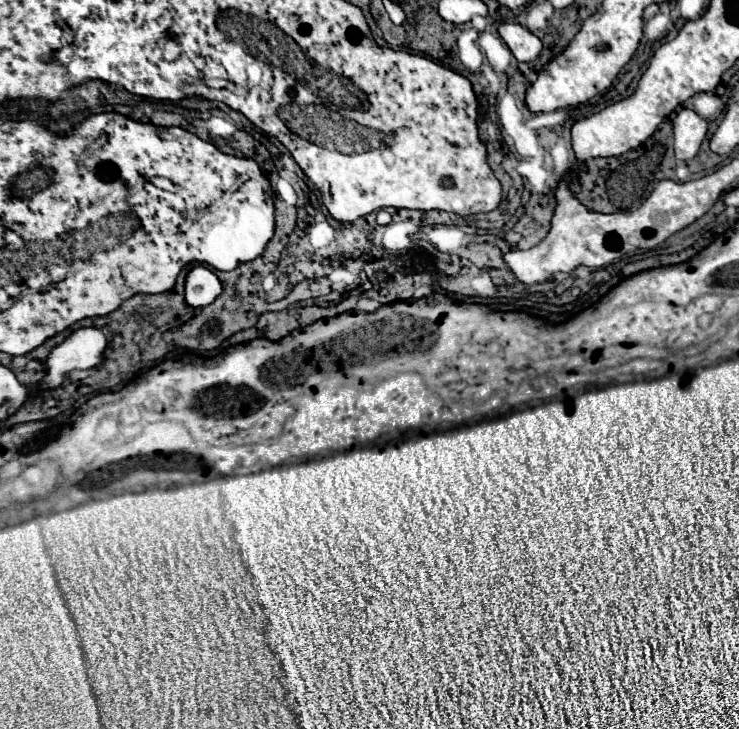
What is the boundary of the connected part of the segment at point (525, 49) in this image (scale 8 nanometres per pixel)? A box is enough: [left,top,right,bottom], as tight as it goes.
[498,22,542,62]

